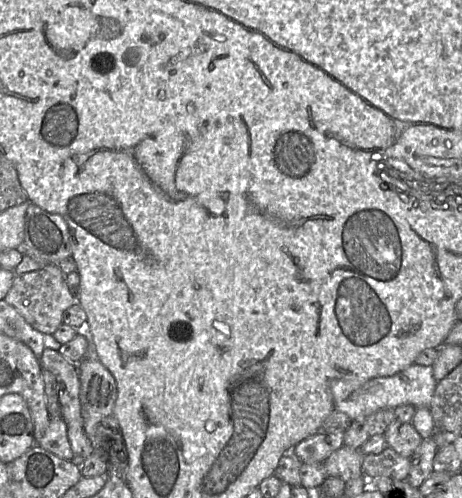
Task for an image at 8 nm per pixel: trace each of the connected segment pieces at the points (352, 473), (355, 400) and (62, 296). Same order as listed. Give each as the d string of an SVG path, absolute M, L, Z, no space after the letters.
M343 446L333 451L322 463L322 467L327 477L338 477L347 482L363 476L363 456L360 449Z
M413 363L401 372L392 376L382 376L368 381L347 381L335 379L330 382L335 410L345 413L352 421L381 409L394 409L400 405L412 405L415 408L430 407L437 385L432 365Z
M43 265L41 269L15 275L4 301L14 307L35 330L52 335L63 323L64 312L76 303L76 295L68 287L65 274L58 265Z

